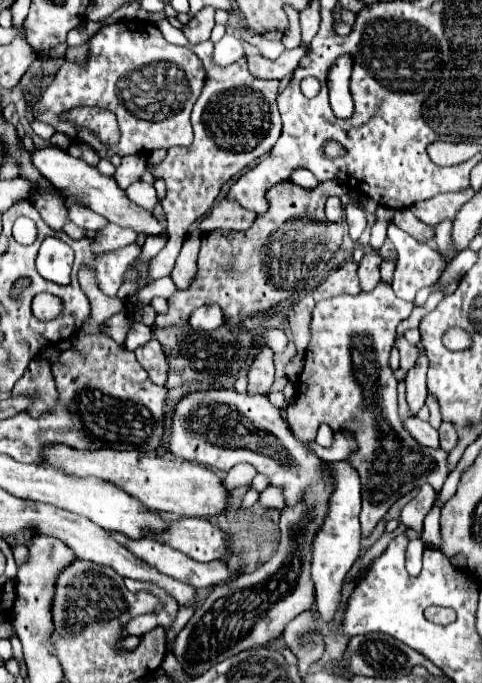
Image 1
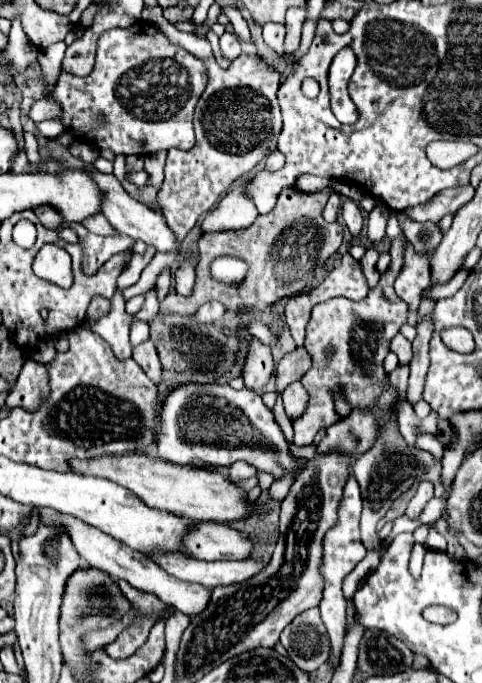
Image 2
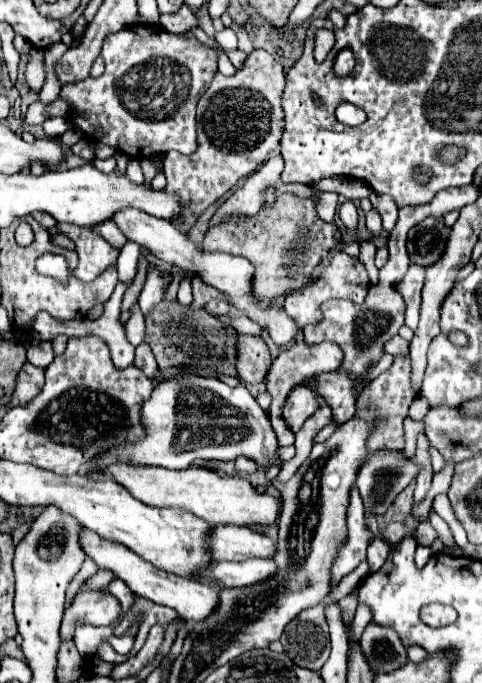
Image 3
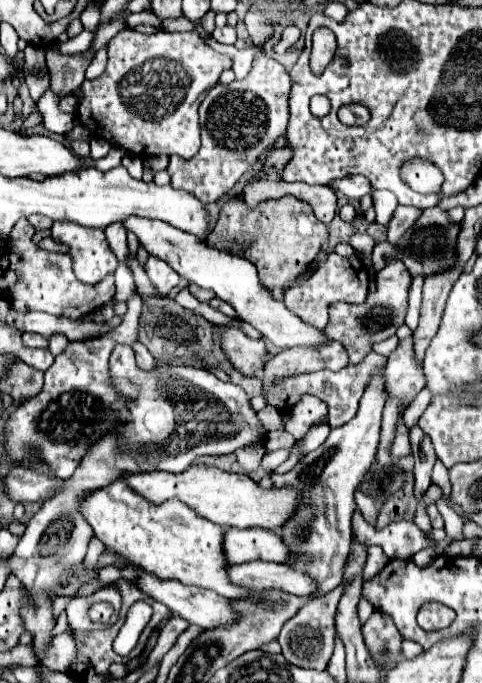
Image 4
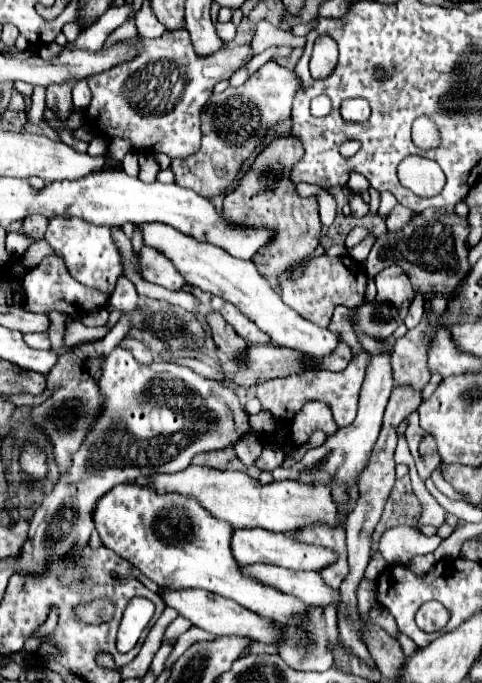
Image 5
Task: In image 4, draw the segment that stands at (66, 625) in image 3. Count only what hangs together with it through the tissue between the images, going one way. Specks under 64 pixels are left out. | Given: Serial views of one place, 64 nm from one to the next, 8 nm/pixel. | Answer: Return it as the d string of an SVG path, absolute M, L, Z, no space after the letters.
M100 602L100 604L94 604L90 608L90 618L94 622L108 622L112 616L112 606L106 604L106 602Z

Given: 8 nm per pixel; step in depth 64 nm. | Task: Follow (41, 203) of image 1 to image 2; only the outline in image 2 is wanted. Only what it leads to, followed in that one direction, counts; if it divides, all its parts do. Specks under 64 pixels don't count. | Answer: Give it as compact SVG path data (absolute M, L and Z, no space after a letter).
M40 206L40 208L34 208L34 212L36 212L36 216L38 216L38 220L40 220L40 224L44 226L44 228L60 228L62 226L62 218L56 214L56 210L52 210L50 206Z

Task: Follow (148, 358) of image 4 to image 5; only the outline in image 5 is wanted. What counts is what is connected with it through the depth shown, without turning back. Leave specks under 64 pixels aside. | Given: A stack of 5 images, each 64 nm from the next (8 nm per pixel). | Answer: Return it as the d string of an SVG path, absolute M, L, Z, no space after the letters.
M124 338L122 340L122 344L118 344L120 348L126 348L126 350L130 350L132 354L134 354L134 358L140 362L140 364L152 364L152 360L154 360L154 356L152 356L152 352L140 342L140 340L134 340L134 338Z

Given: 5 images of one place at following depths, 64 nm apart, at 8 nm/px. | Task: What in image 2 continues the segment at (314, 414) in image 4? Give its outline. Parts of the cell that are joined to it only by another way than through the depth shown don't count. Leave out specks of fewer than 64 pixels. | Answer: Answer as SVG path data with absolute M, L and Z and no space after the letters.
M300 382L290 384L284 390L284 410L290 420L296 420L296 416L304 414L304 408L308 406L308 392L304 392L304 386Z

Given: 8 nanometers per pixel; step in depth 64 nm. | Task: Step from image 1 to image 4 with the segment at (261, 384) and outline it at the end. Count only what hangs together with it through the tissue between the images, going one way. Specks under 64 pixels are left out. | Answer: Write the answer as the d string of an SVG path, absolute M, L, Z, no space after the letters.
M220 326L220 344L230 364L244 376L254 376L264 368L268 356L264 340L252 340L234 326Z

